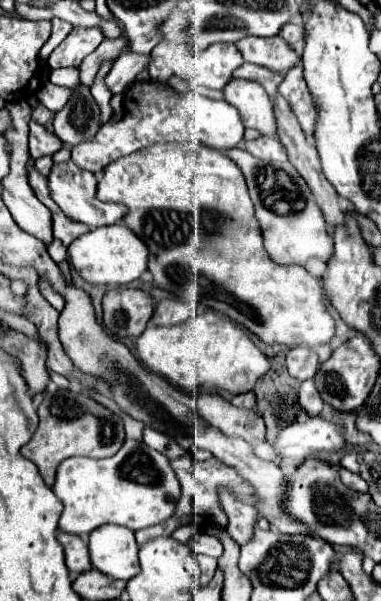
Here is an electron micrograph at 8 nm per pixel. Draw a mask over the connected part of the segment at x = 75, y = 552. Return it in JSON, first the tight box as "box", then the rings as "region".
{"box":[56,532,92,580],"region":[[[58,532],[56,538],[64,548],[66,568],[70,572],[70,578],[74,580],[80,572],[86,572],[92,566],[90,556],[88,556],[88,544],[80,536],[66,534],[66,532]]]}

